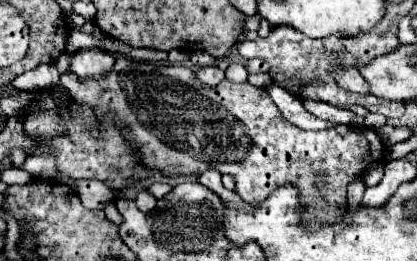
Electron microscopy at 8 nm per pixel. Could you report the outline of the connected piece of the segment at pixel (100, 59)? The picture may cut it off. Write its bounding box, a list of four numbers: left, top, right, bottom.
[71,48,115,78]

